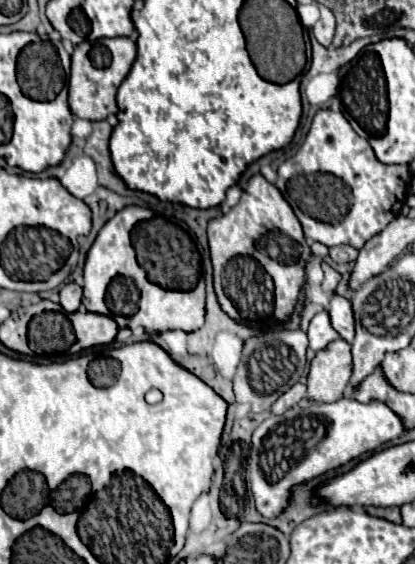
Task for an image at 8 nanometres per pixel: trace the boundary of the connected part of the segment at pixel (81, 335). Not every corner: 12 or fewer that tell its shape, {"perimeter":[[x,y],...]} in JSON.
{"perimeter":[[79,308],[71,354],[111,344],[117,324],[109,316]]}

